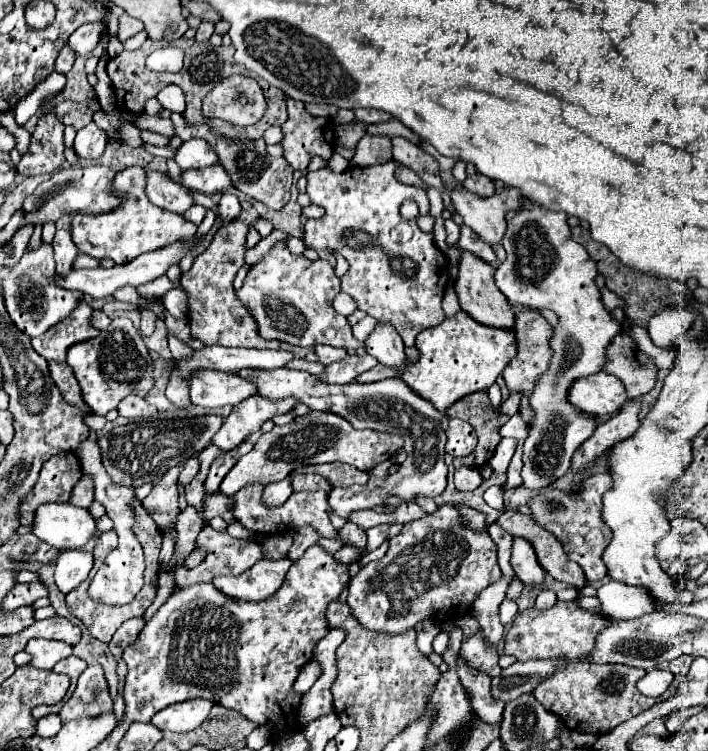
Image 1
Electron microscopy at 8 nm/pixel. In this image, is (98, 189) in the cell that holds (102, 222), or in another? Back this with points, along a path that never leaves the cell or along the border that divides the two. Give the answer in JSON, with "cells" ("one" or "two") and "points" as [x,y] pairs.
{"cells":"two","points":[[69,215],[73,215],[74,212],[94,215],[110,212],[110,210],[116,208],[119,200],[112,190],[112,182],[116,172]]}

